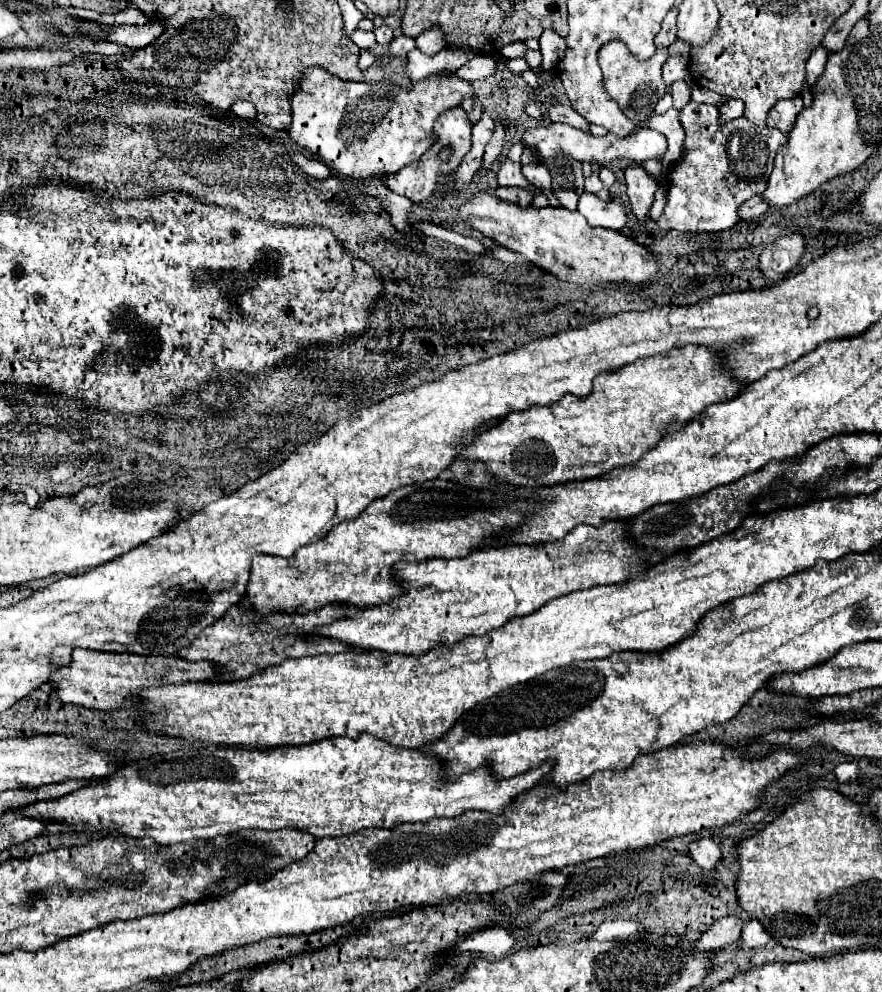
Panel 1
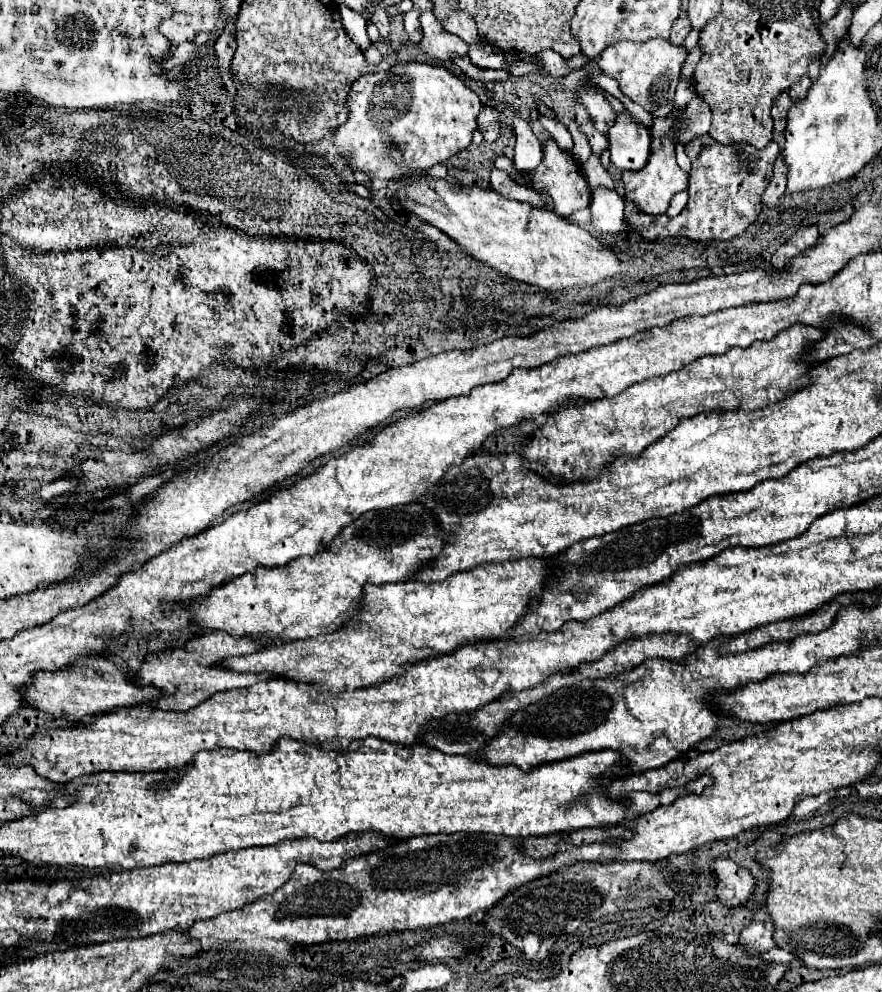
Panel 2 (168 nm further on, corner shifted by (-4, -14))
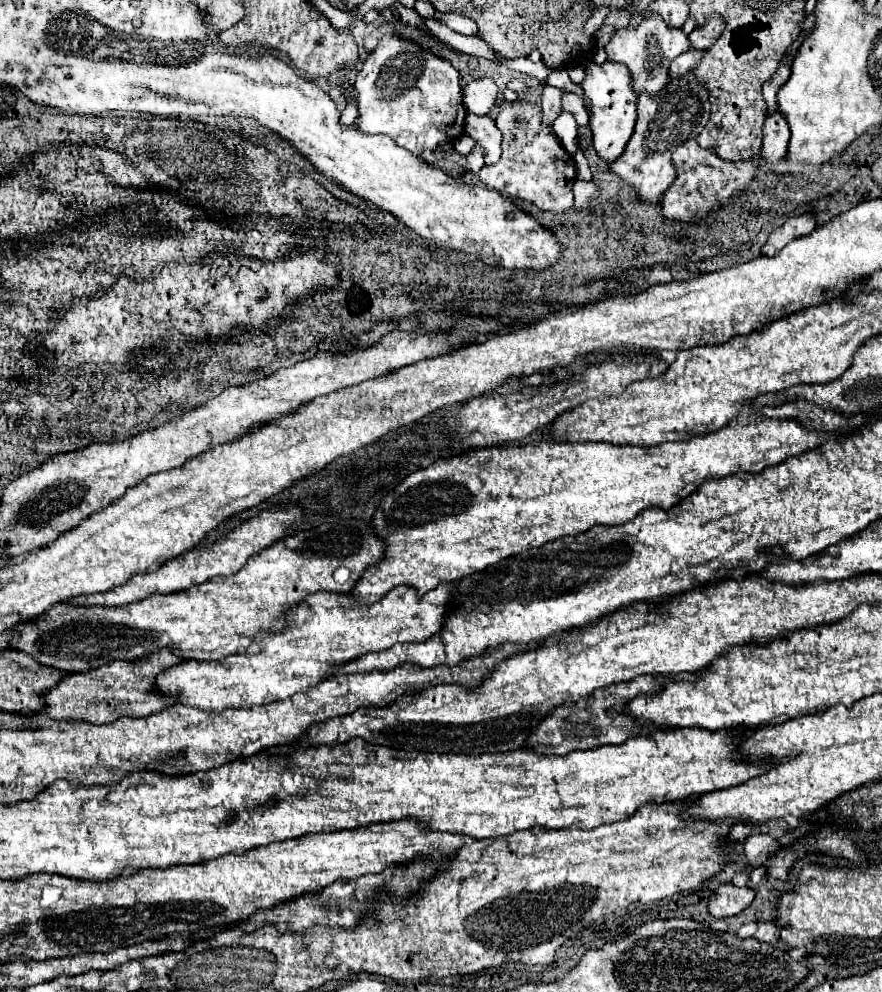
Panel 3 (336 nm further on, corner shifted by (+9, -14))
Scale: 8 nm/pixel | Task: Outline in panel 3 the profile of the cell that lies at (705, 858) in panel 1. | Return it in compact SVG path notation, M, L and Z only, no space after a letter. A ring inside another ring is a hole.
M722 884L708 900L708 908L714 918L728 918L746 910L752 904L752 900L754 900L752 888L748 886L738 888L732 884Z

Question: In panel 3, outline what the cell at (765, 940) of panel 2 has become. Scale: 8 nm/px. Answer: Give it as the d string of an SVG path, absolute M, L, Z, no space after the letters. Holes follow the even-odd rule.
M762 922L758 926L758 932L756 932L754 938L758 938L760 942L778 944L778 940L780 940L780 926L778 926L778 922Z

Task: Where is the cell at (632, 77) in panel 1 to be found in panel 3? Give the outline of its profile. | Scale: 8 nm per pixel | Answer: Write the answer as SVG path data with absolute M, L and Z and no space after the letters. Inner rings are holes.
M646 14L644 20L634 26L634 28L620 28L614 32L612 40L604 46L608 60L612 62L622 62L630 68L632 74L632 88L636 92L648 92L658 94L664 84L668 82L668 66L670 62L680 56L682 52L690 50L690 40L688 36L680 30L672 30L670 26L666 26L666 22L662 22L662 18L658 18L658 14Z

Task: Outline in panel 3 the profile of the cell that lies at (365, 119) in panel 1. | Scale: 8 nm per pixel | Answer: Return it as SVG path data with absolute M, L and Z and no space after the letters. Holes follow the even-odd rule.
M386 34L356 74L354 92L358 96L360 130L382 132L414 156L422 150L438 150L438 144L458 138L464 132L466 108L458 84L458 70L432 50L408 42L396 34Z

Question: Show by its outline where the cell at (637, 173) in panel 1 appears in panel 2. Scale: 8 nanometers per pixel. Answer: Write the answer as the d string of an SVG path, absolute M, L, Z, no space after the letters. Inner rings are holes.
M695 96L687 104L685 110L673 112L667 118L655 118L653 120L653 130L651 130L653 144L651 144L651 156L649 156L647 166L643 170L637 170L637 172L631 172L631 170L623 172L625 198L635 204L637 212L649 214L649 216L661 216L669 208L673 194L687 188L689 176L675 162L675 142L679 140L679 142L687 144L695 136L709 132L709 126L711 126L711 110L699 96Z

